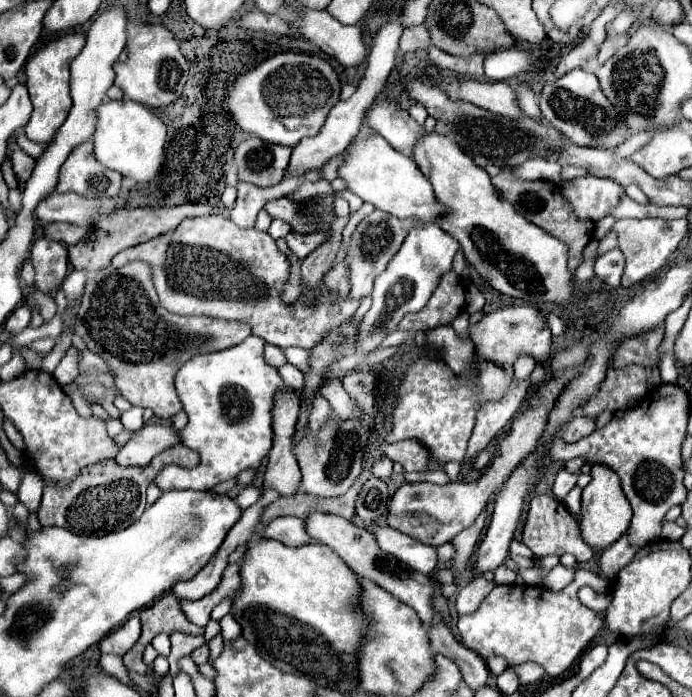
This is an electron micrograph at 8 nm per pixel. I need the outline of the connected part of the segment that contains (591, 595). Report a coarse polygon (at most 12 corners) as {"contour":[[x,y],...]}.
{"contour":[[582,587],[578,597],[586,607],[600,613],[611,603],[611,592],[599,594]]}

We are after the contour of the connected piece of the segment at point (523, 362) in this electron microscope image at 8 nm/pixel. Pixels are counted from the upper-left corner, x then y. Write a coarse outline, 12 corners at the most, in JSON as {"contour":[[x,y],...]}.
{"contour":[[519,357],[515,361],[515,379],[529,379],[535,369],[533,357]]}

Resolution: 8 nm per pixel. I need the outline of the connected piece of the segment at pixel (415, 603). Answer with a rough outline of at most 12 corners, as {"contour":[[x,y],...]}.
{"contour":[[327,513],[307,517],[309,535],[435,623],[439,583],[379,549],[373,533]]}

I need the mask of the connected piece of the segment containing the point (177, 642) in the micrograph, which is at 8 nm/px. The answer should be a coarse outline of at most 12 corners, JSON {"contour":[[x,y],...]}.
{"contour":[[171,633],[171,675],[179,659],[205,643],[203,635]]}

